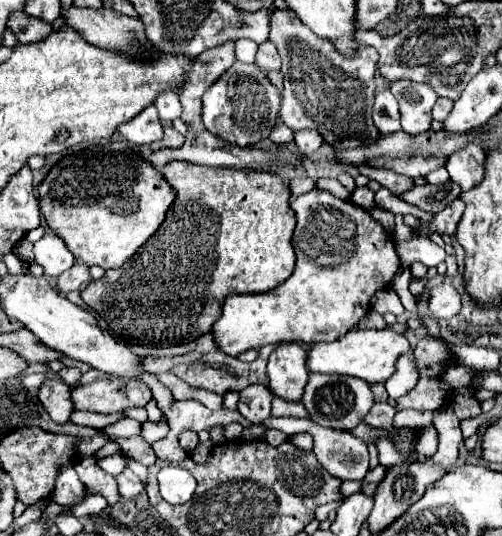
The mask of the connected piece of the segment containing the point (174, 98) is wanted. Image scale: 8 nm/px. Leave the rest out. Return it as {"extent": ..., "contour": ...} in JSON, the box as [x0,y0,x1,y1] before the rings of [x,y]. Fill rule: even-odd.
{"extent":[155,92,181,120],"contour":[[[161,92],[157,98],[155,98],[155,106],[159,110],[159,118],[161,120],[175,120],[177,116],[181,116],[181,102],[179,102],[179,96],[175,92]]]}

